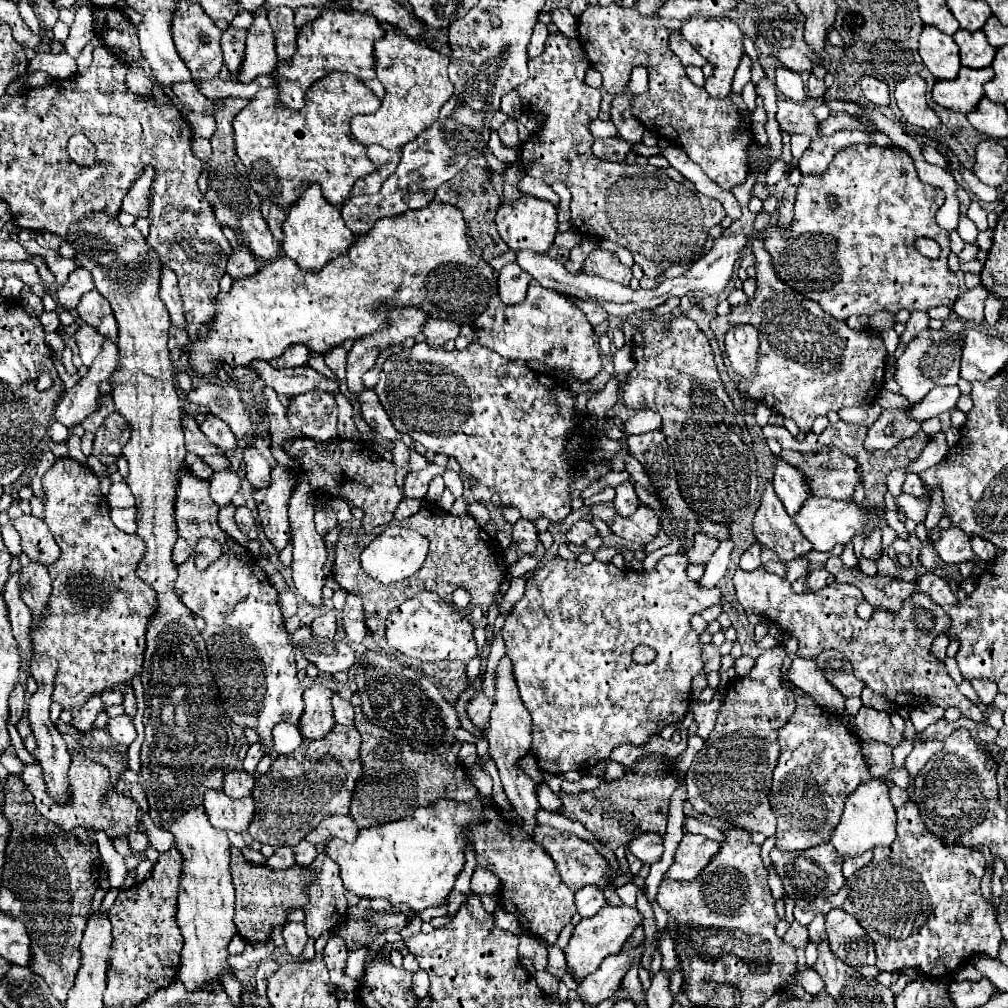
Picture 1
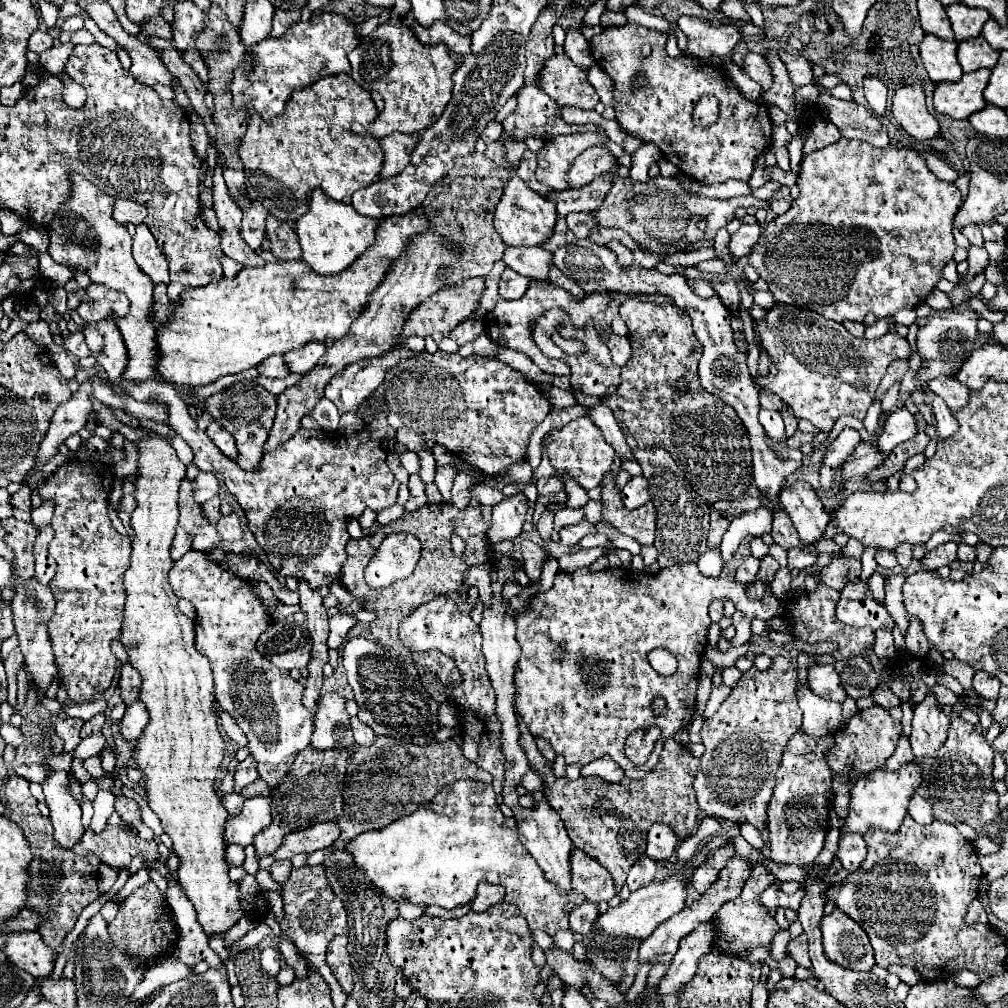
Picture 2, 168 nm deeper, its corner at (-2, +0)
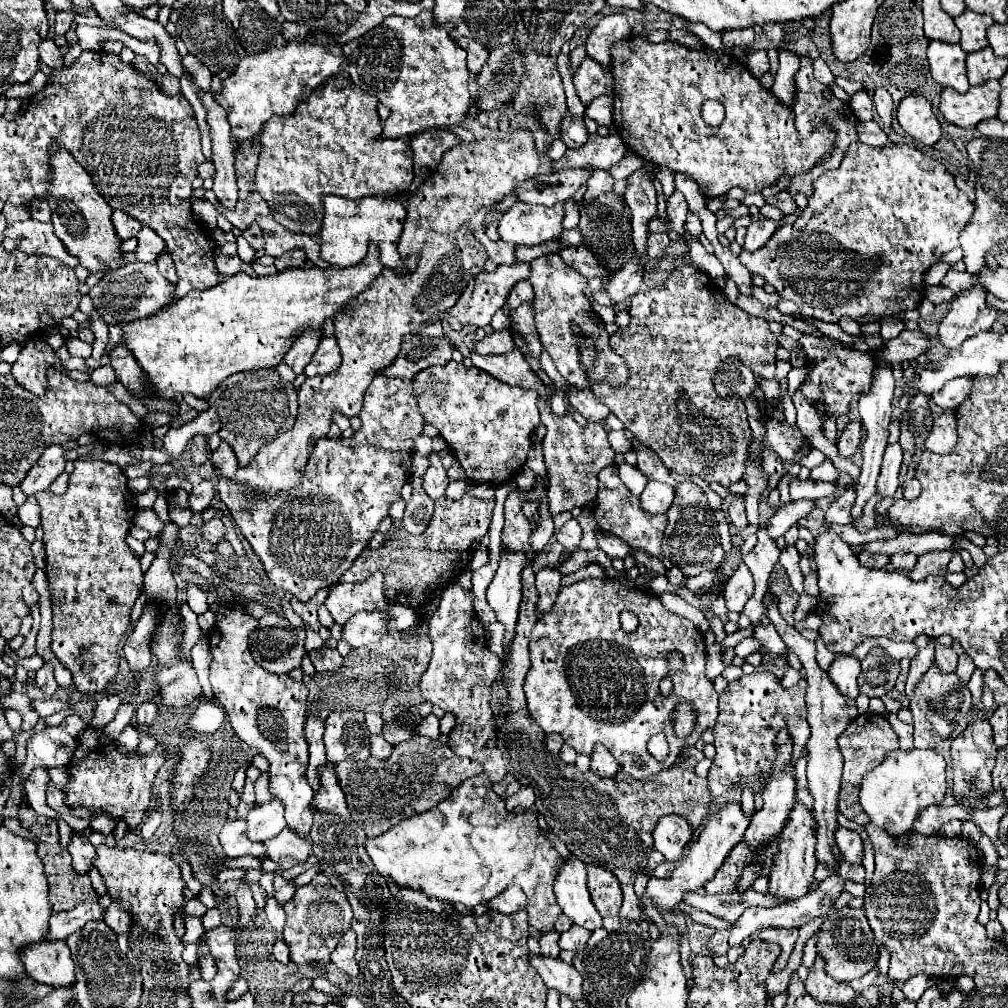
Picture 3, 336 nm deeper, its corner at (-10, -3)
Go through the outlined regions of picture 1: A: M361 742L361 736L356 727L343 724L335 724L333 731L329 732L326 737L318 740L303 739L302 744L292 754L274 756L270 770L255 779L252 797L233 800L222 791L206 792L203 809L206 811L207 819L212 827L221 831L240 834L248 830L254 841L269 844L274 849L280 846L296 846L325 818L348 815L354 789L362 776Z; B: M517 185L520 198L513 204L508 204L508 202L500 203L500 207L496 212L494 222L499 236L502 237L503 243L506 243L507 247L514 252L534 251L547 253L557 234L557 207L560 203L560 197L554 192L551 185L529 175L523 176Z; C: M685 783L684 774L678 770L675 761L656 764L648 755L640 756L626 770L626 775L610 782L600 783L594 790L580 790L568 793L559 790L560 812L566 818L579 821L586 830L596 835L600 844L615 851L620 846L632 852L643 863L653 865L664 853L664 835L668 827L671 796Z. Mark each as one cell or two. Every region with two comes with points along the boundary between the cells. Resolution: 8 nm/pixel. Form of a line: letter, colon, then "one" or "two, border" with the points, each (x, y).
A: two, border (252, 797), (254, 813), (247, 829)
B: two, border (520, 193), (546, 199), (556, 207)
C: two, border (663, 836), (654, 832), (641, 834), (628, 844), (629, 850)

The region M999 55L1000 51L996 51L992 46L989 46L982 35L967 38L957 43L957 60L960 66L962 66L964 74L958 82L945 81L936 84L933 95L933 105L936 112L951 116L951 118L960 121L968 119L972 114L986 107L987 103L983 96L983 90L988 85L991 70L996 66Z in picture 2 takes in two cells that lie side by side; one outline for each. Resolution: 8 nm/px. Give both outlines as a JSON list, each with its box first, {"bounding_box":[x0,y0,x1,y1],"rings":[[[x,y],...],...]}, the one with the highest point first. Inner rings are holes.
[{"bounding_box":[957,35,1000,73],"rings":[[[982,35],[957,43],[957,60],[964,73],[980,69],[993,70],[999,55],[1000,51],[989,46]]]},{"bounding_box":[933,69,990,121],"rings":[[[980,69],[964,73],[958,82],[936,84],[933,95],[936,112],[960,121],[982,110],[987,105],[983,90],[988,85],[990,76],[990,69]]]}]

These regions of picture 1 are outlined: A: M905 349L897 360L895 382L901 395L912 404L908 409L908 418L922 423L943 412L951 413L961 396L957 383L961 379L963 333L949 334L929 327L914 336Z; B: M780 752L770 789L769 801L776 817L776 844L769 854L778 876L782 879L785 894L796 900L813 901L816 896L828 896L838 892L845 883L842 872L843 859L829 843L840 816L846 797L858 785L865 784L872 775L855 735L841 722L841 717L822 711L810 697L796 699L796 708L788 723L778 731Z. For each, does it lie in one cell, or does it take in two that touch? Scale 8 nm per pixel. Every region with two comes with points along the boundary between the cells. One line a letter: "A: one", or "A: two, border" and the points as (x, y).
A: two, border (956, 385), (937, 386), (912, 405)
B: two, border (828, 843), (821, 843), (810, 848), (807, 847), (793, 851), (784, 851), (774, 847)

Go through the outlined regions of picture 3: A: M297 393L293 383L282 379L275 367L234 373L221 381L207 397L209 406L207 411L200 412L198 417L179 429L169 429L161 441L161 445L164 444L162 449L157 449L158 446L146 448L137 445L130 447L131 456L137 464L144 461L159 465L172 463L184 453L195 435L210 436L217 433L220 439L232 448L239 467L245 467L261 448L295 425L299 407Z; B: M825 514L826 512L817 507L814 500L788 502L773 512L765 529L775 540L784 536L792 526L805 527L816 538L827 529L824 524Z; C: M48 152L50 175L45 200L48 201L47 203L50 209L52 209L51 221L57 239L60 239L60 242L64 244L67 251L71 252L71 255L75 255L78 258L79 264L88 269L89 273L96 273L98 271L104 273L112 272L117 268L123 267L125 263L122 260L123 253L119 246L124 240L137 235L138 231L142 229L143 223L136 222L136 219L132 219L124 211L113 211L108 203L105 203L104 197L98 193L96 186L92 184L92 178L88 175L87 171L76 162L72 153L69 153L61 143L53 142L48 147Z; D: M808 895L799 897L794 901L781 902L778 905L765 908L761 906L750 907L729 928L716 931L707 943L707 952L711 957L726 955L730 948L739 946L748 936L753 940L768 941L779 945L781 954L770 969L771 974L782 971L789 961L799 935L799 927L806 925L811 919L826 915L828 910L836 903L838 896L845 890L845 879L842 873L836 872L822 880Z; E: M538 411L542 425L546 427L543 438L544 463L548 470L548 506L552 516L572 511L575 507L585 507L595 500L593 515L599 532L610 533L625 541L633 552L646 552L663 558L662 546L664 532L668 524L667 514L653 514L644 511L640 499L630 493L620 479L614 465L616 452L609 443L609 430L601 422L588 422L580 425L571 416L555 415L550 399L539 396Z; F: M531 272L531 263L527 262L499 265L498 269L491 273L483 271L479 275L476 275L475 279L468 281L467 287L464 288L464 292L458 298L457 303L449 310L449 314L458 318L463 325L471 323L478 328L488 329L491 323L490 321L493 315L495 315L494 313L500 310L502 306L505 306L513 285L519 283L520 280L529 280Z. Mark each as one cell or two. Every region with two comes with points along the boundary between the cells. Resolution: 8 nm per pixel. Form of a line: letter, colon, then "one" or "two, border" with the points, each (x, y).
A: one
B: two, border (816, 507), (804, 516), (797, 523), (798, 525)
C: two, border (113, 211), (110, 216), (111, 225), (115, 234), (122, 241)
D: two, border (797, 928), (793, 926), (789, 928), (769, 926), (754, 932), (750, 936)
E: two, border (613, 465), (605, 466), (598, 473), (595, 499)
F: one

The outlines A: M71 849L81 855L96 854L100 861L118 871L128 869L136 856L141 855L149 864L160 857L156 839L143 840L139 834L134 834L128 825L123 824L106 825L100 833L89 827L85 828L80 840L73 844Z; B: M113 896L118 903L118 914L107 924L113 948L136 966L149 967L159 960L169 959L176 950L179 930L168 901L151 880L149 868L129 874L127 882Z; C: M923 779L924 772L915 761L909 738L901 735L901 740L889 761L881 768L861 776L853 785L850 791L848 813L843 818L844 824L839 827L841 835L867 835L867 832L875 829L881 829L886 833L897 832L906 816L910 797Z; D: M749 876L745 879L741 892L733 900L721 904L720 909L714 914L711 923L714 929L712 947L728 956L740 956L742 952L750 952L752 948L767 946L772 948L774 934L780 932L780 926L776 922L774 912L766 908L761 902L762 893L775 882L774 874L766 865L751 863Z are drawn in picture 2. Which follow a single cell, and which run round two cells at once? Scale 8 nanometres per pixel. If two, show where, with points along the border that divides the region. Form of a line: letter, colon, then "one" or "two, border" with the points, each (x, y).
A: one
B: two, border (150, 879), (133, 889), (118, 903)
C: two, border (915, 762), (911, 761), (895, 770), (881, 768)
D: one

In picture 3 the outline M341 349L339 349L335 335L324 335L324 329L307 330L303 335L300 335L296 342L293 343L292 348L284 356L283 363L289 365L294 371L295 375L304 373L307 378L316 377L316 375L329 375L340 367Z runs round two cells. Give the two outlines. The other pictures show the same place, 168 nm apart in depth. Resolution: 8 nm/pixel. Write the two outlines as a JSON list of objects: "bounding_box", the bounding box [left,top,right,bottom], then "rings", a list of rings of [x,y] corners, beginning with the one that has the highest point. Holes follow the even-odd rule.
[{"bounding_box":[283,328,324,375],"rings":[[[322,328],[304,331],[304,334],[296,339],[292,348],[284,356],[283,363],[289,365],[295,375],[301,375],[304,372],[304,367],[312,360],[312,355],[316,352],[323,335],[324,329]]]},{"bounding_box":[304,335,341,378],"rings":[[[323,335],[316,352],[312,355],[312,360],[304,367],[304,375],[307,378],[316,375],[329,375],[340,367],[341,349],[339,349],[335,335]]]}]

